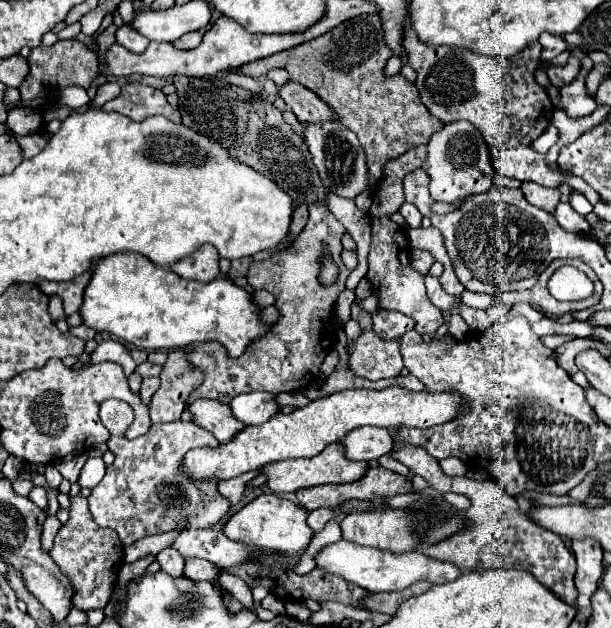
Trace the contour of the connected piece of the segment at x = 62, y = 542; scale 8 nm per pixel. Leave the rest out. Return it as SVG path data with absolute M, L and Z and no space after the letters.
M79 494L71 498L69 516L71 516L69 522L63 524L63 528L55 536L55 546L51 548L49 554L63 572L63 576L67 576L69 582L73 584L73 606L79 610L81 608L103 610L117 582L117 572L123 562L123 544L117 532L109 528L101 528L93 522L85 496Z

